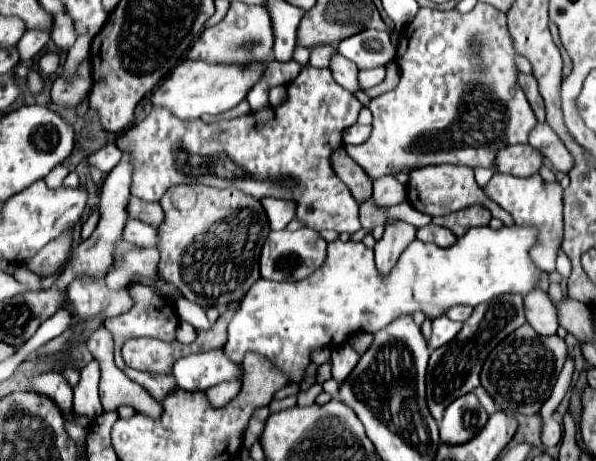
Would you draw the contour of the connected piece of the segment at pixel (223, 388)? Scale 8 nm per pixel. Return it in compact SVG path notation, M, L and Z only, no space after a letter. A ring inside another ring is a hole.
M229 379L225 383L219 383L213 389L207 389L209 401L213 401L213 405L225 405L229 403L229 399L237 395L237 389L239 389L239 379Z

